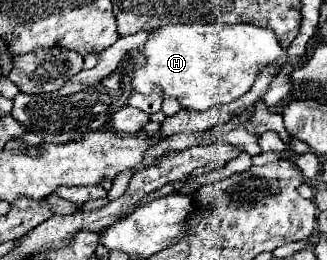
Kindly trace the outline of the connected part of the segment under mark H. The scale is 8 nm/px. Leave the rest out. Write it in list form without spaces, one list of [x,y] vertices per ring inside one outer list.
[[[168,24],[148,32],[148,40],[140,52],[144,56],[144,64],[134,68],[132,88],[140,94],[152,94],[158,86],[162,90],[162,98],[176,98],[182,108],[202,112],[220,104],[228,104],[250,90],[258,70],[266,62],[274,62],[284,56],[284,48],[274,40],[272,32],[266,28],[258,28],[252,24]]]

